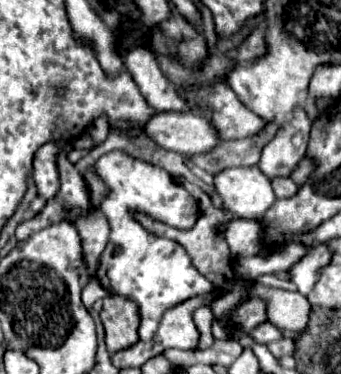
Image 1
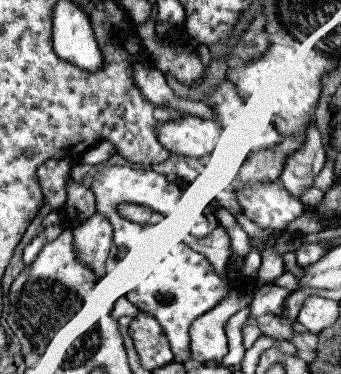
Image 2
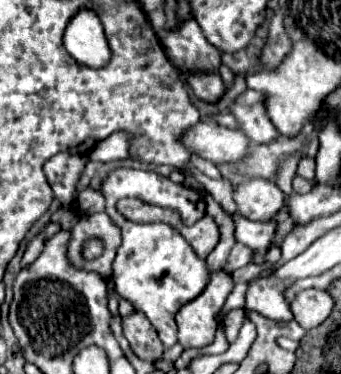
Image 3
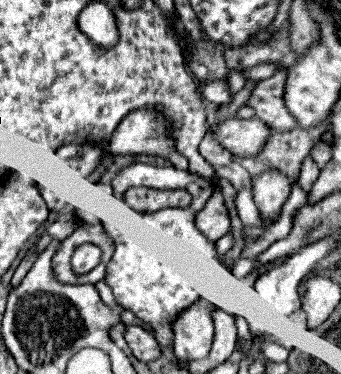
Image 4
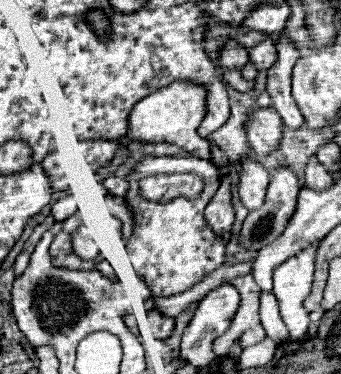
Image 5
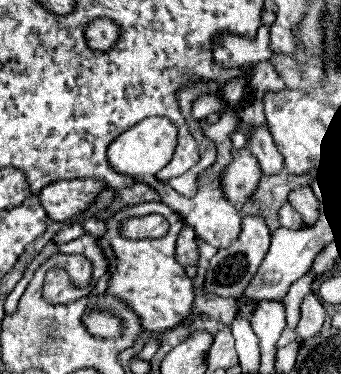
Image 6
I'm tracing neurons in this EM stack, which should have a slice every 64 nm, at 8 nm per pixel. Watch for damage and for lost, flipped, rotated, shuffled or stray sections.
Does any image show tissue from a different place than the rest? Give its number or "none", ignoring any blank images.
none

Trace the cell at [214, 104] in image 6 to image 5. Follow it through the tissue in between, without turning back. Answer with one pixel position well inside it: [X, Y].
[233, 55]

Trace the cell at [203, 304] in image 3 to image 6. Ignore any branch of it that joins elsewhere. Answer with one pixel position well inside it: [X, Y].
[187, 362]

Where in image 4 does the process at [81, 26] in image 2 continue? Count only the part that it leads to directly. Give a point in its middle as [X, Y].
[97, 20]

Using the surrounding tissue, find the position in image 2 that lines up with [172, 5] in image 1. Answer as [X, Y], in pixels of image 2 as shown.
[153, 2]

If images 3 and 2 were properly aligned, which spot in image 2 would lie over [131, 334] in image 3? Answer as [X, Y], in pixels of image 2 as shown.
[142, 346]

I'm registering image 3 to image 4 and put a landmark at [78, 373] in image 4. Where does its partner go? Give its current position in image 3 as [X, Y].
[82, 367]

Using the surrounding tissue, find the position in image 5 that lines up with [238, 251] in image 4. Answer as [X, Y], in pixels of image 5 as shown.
[247, 241]

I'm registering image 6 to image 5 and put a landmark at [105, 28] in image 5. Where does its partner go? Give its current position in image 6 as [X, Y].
[80, 66]

